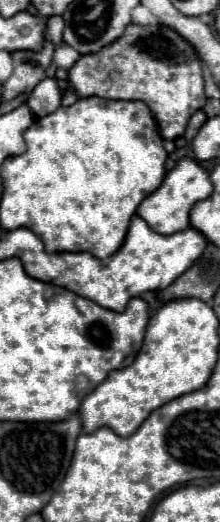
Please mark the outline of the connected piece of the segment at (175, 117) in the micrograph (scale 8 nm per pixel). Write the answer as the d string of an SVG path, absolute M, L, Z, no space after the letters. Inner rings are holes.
M128 25L124 35L118 37L114 43L94 51L80 55L76 65L68 71L68 85L78 97L102 97L102 99L138 99L144 101L164 139L176 139L184 133L188 119L204 107L204 77L202 77L202 63L196 49L172 27L166 25Z

